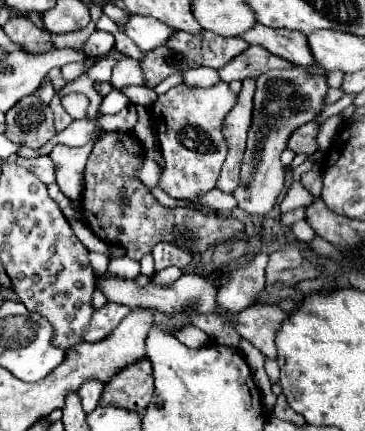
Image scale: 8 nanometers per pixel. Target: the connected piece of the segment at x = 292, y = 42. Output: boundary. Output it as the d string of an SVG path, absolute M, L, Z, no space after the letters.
M257 22L249 32L243 32L241 38L247 40L249 44L259 44L259 46L267 48L269 52L287 58L293 64L309 66L311 74L327 74L325 70L315 68L315 62L309 56L307 40L301 32L293 32L287 28L269 28L269 26L263 26Z

